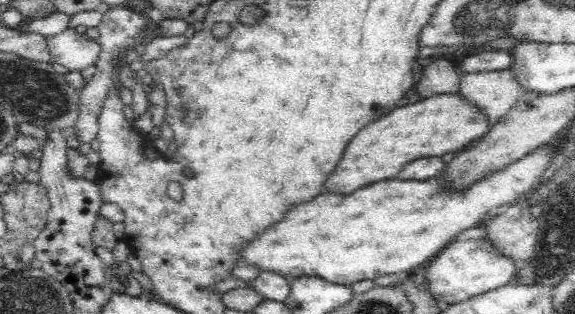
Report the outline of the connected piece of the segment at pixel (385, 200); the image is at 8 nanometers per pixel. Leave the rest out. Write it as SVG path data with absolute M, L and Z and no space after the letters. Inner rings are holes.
M553 144L541 146L519 162L491 174L489 178L473 184L475 190L465 190L465 196L443 196L442 188L437 186L439 178L427 182L403 182L403 180L385 180L365 186L349 196L321 194L309 202L293 204L285 216L269 226L263 234L245 242L241 252L235 252L237 264L252 266L260 272L275 272L291 281L301 277L317 277L327 282L350 286L361 280L374 280L378 276L401 273L416 273L417 268L433 258L445 246L455 240L457 235L473 228L487 210L504 202L523 199L531 201L533 186L543 178L553 163L557 163L557 148Z

